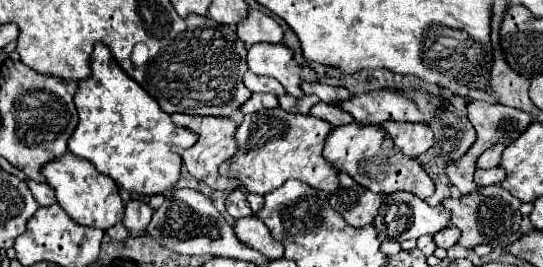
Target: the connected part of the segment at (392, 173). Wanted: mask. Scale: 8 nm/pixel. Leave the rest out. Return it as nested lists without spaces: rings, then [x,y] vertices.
[[[319,102],[311,108],[311,116],[323,118],[327,122],[331,122],[335,128],[325,142],[325,150],[323,156],[341,172],[347,172],[355,182],[359,182],[361,186],[369,188],[371,192],[377,194],[391,194],[397,190],[403,192],[411,192],[415,196],[419,196],[421,200],[429,198],[435,192],[435,184],[433,180],[425,174],[425,170],[421,168],[421,164],[413,158],[407,158],[405,154],[401,154],[393,140],[389,138],[389,134],[385,134],[385,130],[381,126],[371,126],[371,124],[357,124],[353,120],[353,116],[345,110],[341,110],[337,104],[325,104]]]

